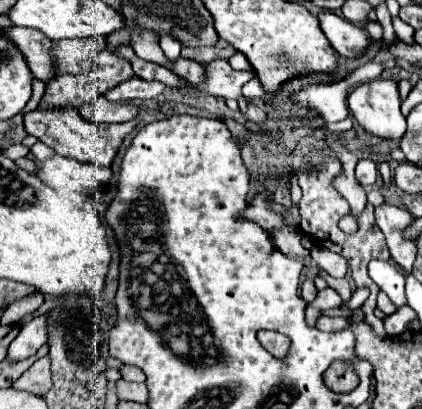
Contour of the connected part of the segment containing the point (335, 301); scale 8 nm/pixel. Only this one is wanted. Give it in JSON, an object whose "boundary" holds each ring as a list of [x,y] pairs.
{"boundary":[[[326,288],[326,290],[320,290],[316,300],[308,304],[308,310],[306,310],[306,320],[310,326],[316,324],[316,318],[320,316],[320,312],[324,310],[332,310],[332,308],[338,308],[342,304],[342,298],[338,296],[336,290],[332,288]]]}

